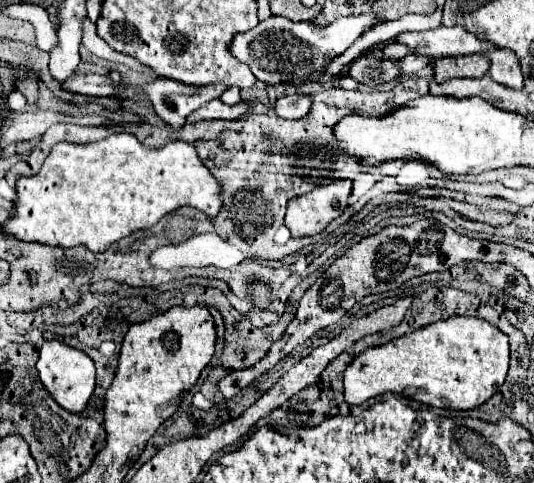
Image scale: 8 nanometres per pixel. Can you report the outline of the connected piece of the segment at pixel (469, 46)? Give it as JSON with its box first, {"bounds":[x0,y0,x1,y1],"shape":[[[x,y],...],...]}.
{"bounds":[395,26,497,60],"shape":[[[439,26],[425,32],[403,32],[395,38],[395,42],[403,42],[411,48],[413,54],[431,56],[433,60],[443,56],[465,56],[477,52],[487,54],[497,48],[493,42],[479,40],[461,26]]]}

